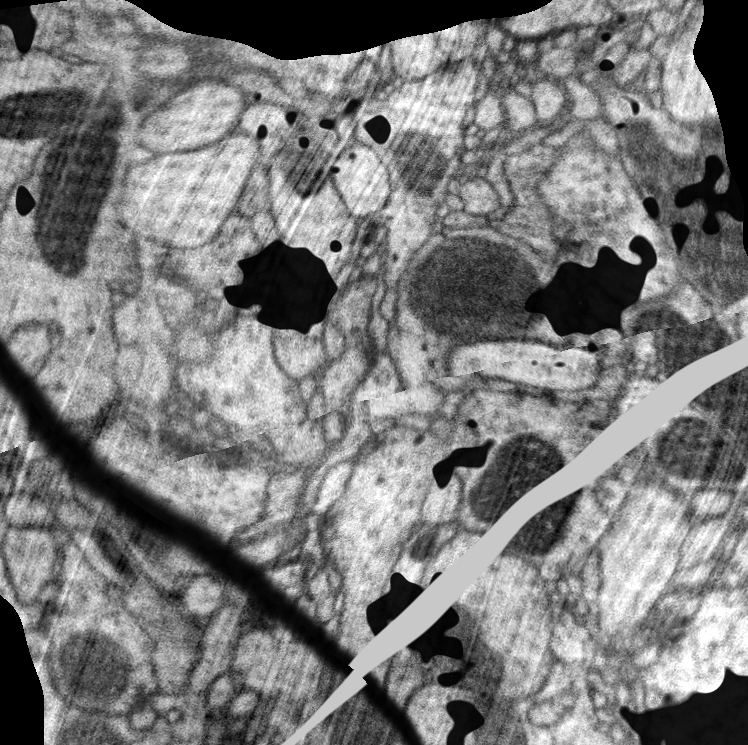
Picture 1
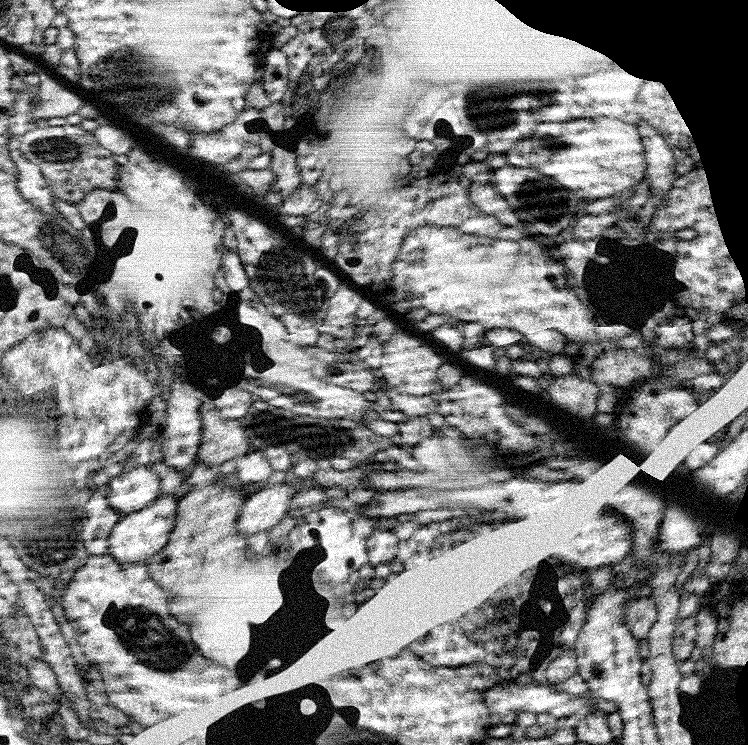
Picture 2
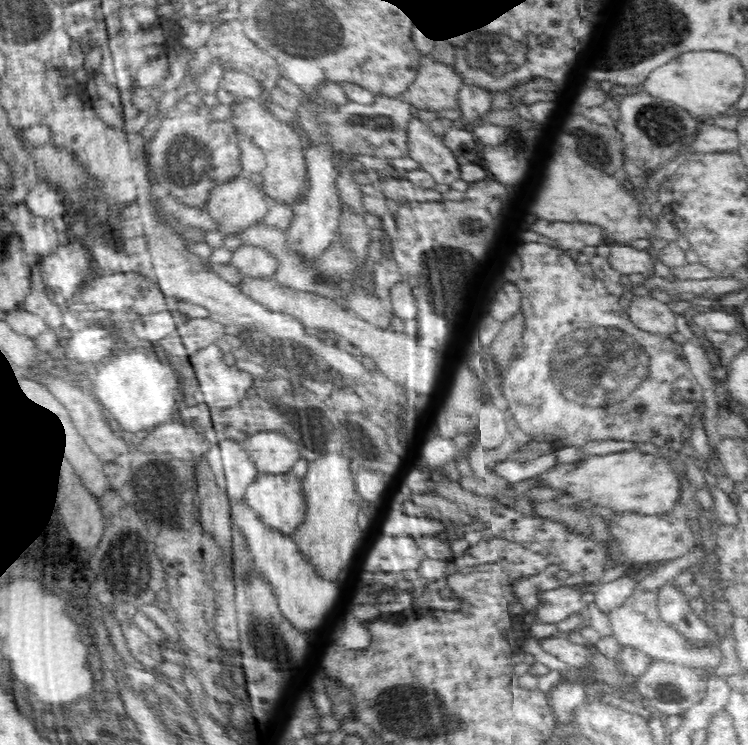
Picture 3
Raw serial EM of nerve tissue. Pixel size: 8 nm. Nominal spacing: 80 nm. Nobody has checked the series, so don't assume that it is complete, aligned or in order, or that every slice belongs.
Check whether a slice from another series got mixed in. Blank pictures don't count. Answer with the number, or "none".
1

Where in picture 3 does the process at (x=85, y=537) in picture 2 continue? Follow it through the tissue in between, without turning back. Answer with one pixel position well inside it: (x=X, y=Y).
(x=232, y=471)

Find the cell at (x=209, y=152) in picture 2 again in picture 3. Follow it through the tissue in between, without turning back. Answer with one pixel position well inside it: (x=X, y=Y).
(x=436, y=92)

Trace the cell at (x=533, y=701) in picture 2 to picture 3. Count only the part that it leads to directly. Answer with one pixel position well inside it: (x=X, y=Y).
(x=637, y=624)

